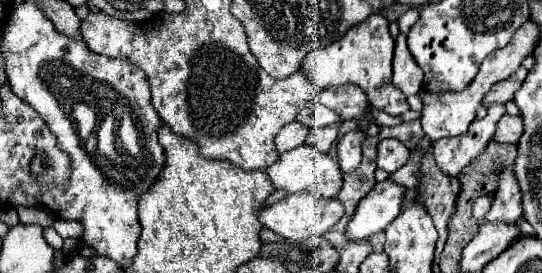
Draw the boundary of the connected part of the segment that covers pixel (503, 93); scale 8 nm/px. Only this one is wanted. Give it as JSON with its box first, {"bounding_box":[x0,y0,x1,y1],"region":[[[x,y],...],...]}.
{"bounding_box":[484,68,526,106],"region":[[[520,68],[514,76],[496,82],[496,84],[492,86],[492,90],[488,92],[488,96],[484,98],[484,106],[490,106],[490,104],[504,104],[504,102],[512,100],[514,94],[516,94],[516,90],[522,86],[524,78],[526,78],[526,70]]]}

